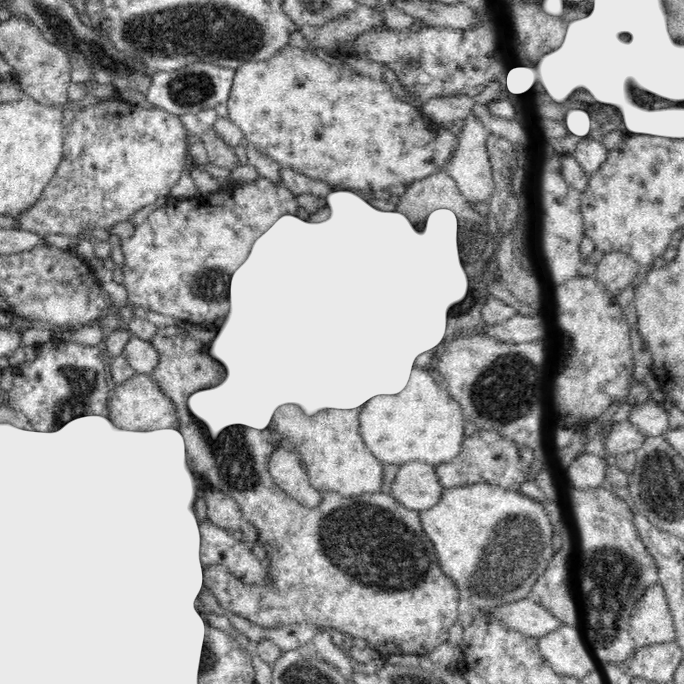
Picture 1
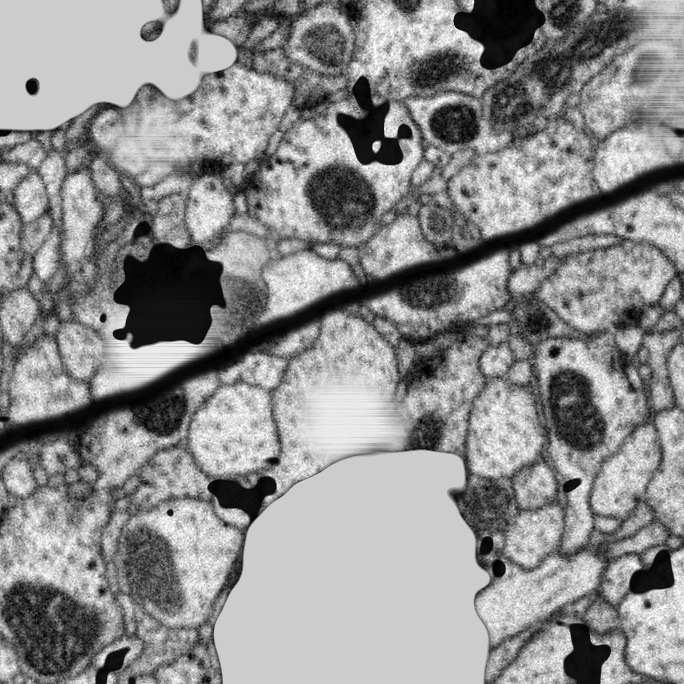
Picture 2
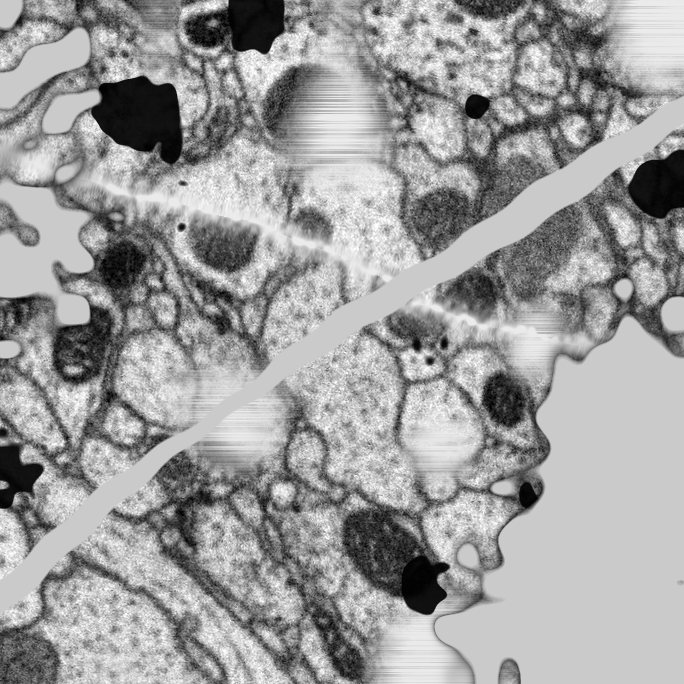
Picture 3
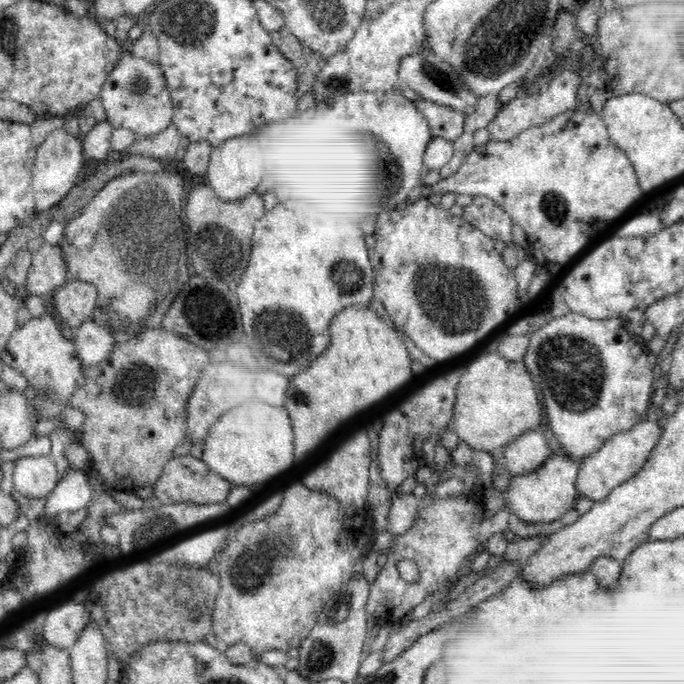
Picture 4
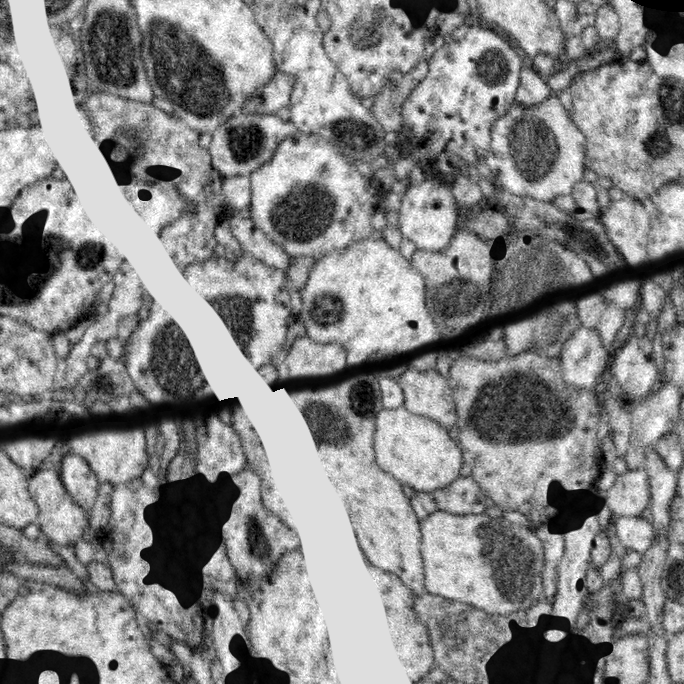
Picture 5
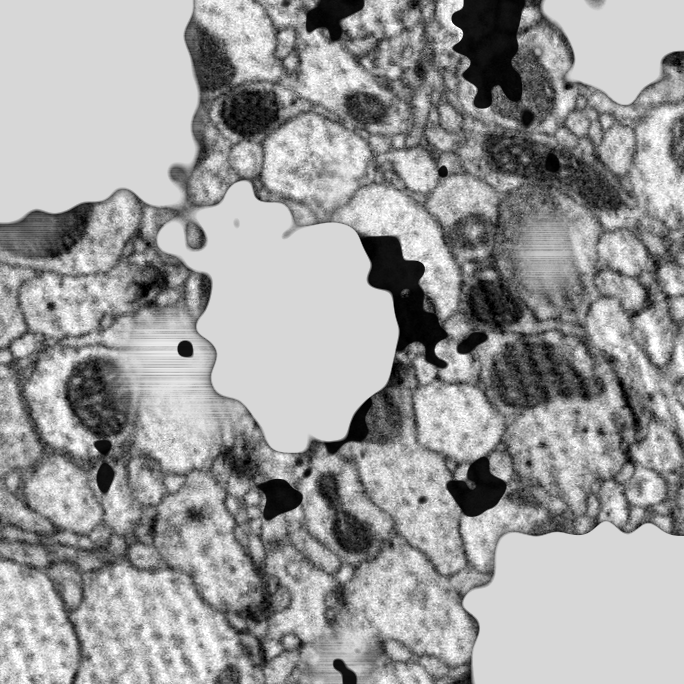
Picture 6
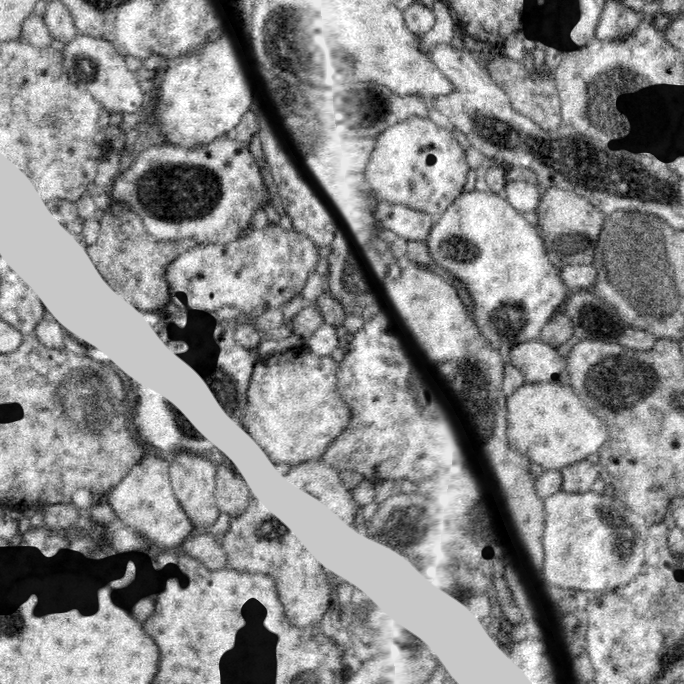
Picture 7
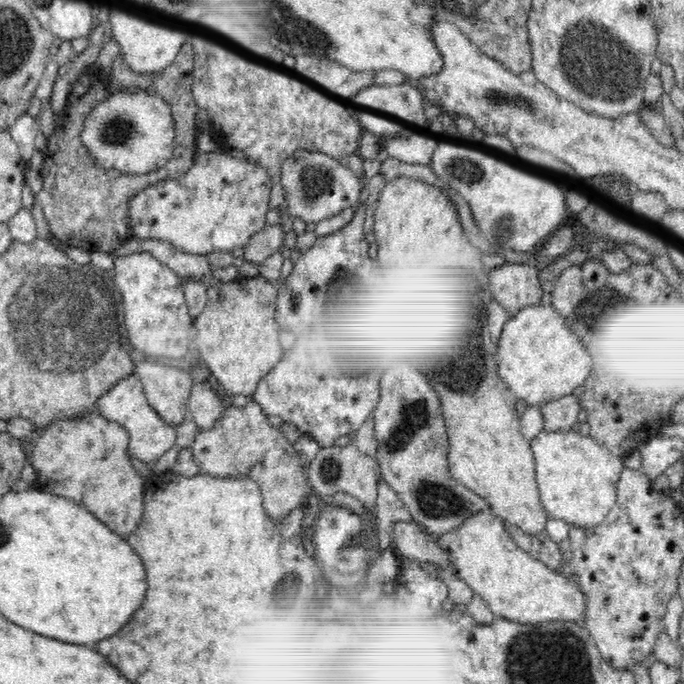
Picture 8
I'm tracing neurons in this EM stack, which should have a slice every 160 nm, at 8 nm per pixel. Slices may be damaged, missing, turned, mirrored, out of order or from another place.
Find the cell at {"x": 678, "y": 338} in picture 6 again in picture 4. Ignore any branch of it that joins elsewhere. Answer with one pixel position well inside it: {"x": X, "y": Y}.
{"x": 12, "y": 420}

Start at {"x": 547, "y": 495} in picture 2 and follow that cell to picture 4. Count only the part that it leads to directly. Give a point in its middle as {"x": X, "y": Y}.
{"x": 525, "y": 454}

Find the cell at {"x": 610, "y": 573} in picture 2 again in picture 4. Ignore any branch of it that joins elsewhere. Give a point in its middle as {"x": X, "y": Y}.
{"x": 680, "y": 520}

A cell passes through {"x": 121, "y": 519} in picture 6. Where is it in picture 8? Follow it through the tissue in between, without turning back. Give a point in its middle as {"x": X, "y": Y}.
{"x": 167, "y": 388}

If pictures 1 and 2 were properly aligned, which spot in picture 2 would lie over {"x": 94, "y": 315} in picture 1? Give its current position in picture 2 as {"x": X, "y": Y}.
{"x": 558, "y": 316}

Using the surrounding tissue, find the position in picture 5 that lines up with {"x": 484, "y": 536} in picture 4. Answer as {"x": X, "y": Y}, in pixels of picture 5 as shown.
{"x": 113, "y": 570}

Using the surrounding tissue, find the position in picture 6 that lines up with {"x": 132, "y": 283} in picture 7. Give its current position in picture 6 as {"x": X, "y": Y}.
{"x": 8, "y": 312}

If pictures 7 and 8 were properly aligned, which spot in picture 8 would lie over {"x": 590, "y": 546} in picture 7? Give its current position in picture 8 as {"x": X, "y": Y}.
{"x": 564, "y": 483}

